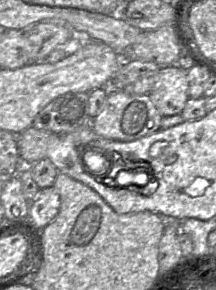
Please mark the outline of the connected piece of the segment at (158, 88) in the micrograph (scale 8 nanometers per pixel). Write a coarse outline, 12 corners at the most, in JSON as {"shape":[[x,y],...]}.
{"shape":[[160,67],[150,98],[163,117],[190,98],[187,71]]}

